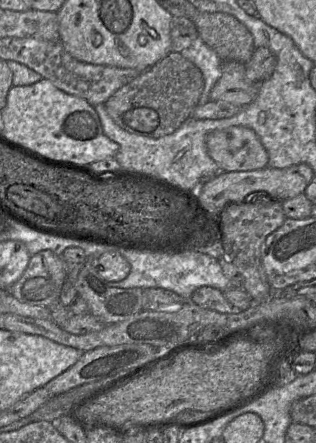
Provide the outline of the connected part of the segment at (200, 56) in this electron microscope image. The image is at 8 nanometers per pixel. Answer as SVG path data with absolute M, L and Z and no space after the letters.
M198 36L192 45L181 52L183 57L193 62L203 73L205 85L199 104L210 102L210 93L222 74L223 60Z

